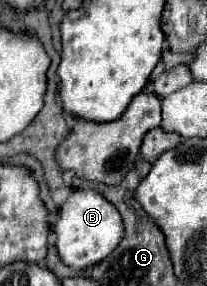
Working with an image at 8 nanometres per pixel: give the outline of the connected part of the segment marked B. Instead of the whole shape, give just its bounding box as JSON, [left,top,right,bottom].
[52,190,122,270]

